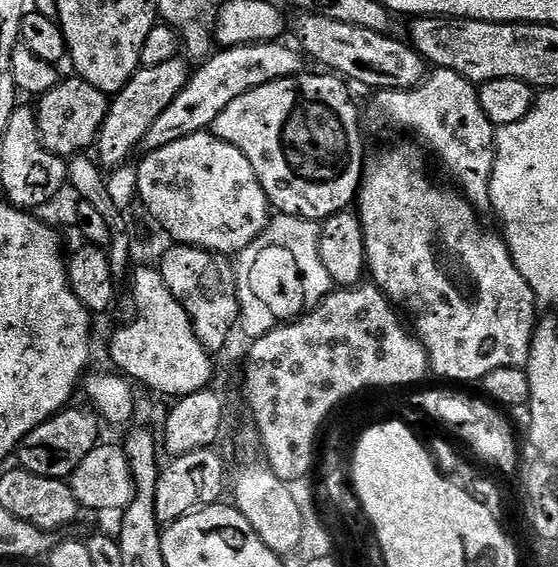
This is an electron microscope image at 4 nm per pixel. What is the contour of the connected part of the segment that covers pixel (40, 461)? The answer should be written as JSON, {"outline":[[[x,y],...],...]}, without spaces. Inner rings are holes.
{"outline":[[[65,407],[50,419],[46,419],[30,435],[26,435],[20,441],[18,450],[19,468],[26,471],[34,471],[34,475],[46,475],[46,479],[58,479],[63,481],[71,478],[73,471],[94,451],[94,447],[101,444],[100,428],[102,422],[91,408],[72,409]]]}

